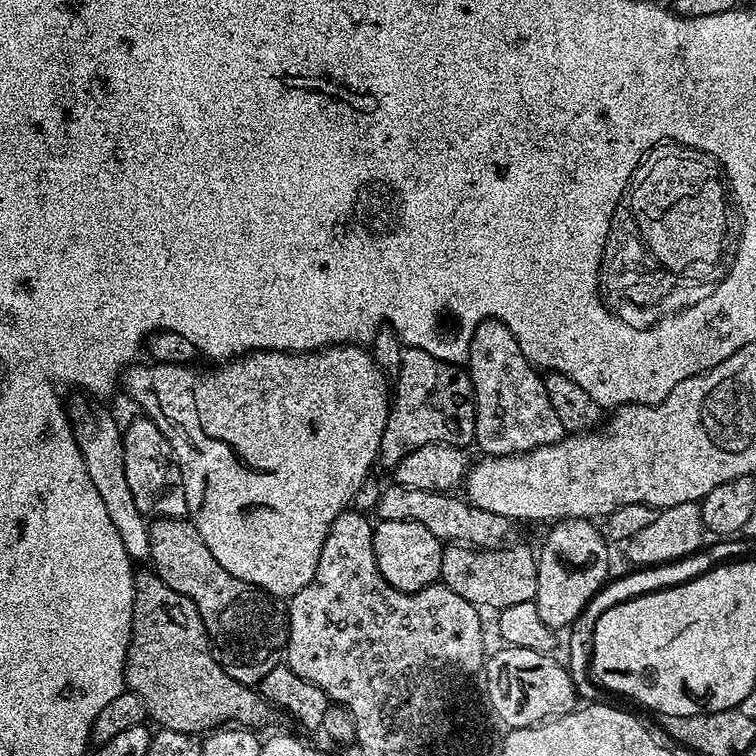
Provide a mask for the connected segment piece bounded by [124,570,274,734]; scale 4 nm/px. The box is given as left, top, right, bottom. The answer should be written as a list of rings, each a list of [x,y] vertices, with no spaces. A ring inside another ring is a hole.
[[[155,571],[136,572],[136,593],[132,611],[132,642],[124,663],[124,683],[145,704],[147,719],[160,728],[182,730],[193,734],[208,734],[221,726],[243,726],[249,730],[261,730],[272,720],[273,705],[261,696],[255,687],[238,682],[226,674],[216,659],[212,641],[198,614],[198,606],[190,598],[178,594]]]

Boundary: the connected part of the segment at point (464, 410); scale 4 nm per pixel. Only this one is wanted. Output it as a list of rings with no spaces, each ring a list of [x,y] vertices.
[[[405,347],[390,396],[388,421],[380,443],[379,467],[395,469],[410,448],[452,444],[467,449],[475,439],[476,398],[472,395],[472,379],[467,371],[451,360],[434,358],[434,354],[421,348]]]

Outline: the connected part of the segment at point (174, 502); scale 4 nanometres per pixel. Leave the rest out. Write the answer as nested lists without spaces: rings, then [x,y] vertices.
[[[137,414],[128,425],[123,425],[122,437],[127,485],[134,494],[134,503],[138,510],[148,518],[187,517],[188,503],[182,486],[182,474],[166,434],[162,434],[162,430],[158,430],[156,423],[148,416]]]

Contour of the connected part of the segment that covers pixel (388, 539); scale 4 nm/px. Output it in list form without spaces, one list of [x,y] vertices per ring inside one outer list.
[[[380,520],[373,527],[374,558],[390,586],[403,592],[420,592],[440,580],[445,545],[426,526],[413,520]]]

